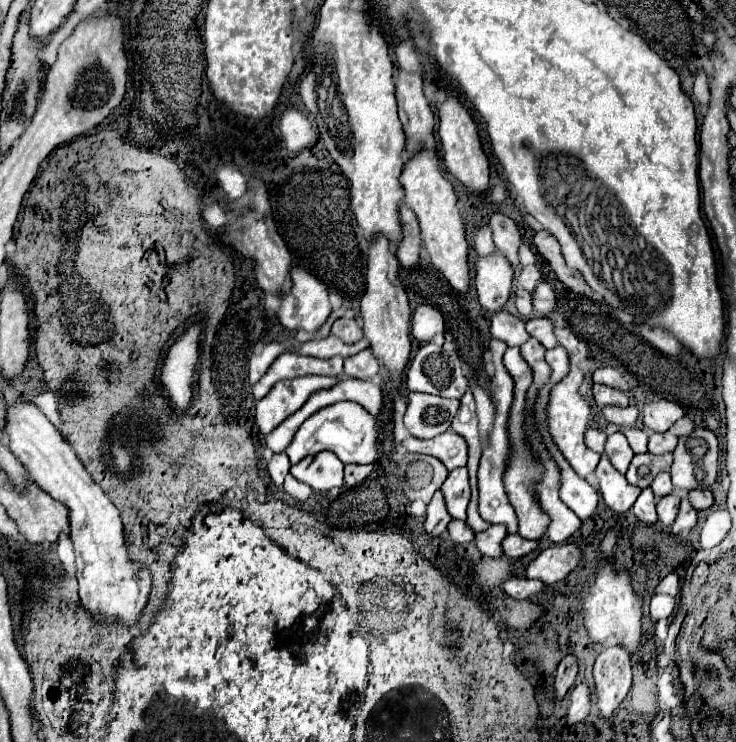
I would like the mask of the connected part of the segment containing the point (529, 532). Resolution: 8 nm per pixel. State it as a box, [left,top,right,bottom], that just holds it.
[505,444,549,540]

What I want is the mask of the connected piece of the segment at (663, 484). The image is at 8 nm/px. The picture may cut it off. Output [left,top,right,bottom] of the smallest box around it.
[649,472,673,500]

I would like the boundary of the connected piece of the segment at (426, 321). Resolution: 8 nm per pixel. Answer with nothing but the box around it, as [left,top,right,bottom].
[411,304,445,342]

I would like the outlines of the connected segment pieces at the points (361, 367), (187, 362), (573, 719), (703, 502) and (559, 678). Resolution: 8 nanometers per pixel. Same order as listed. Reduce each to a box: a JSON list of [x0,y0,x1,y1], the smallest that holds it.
[[345,348,379,380],[159,324,201,410],[567,684,589,726],[689,490,713,510],[555,654,577,700]]

